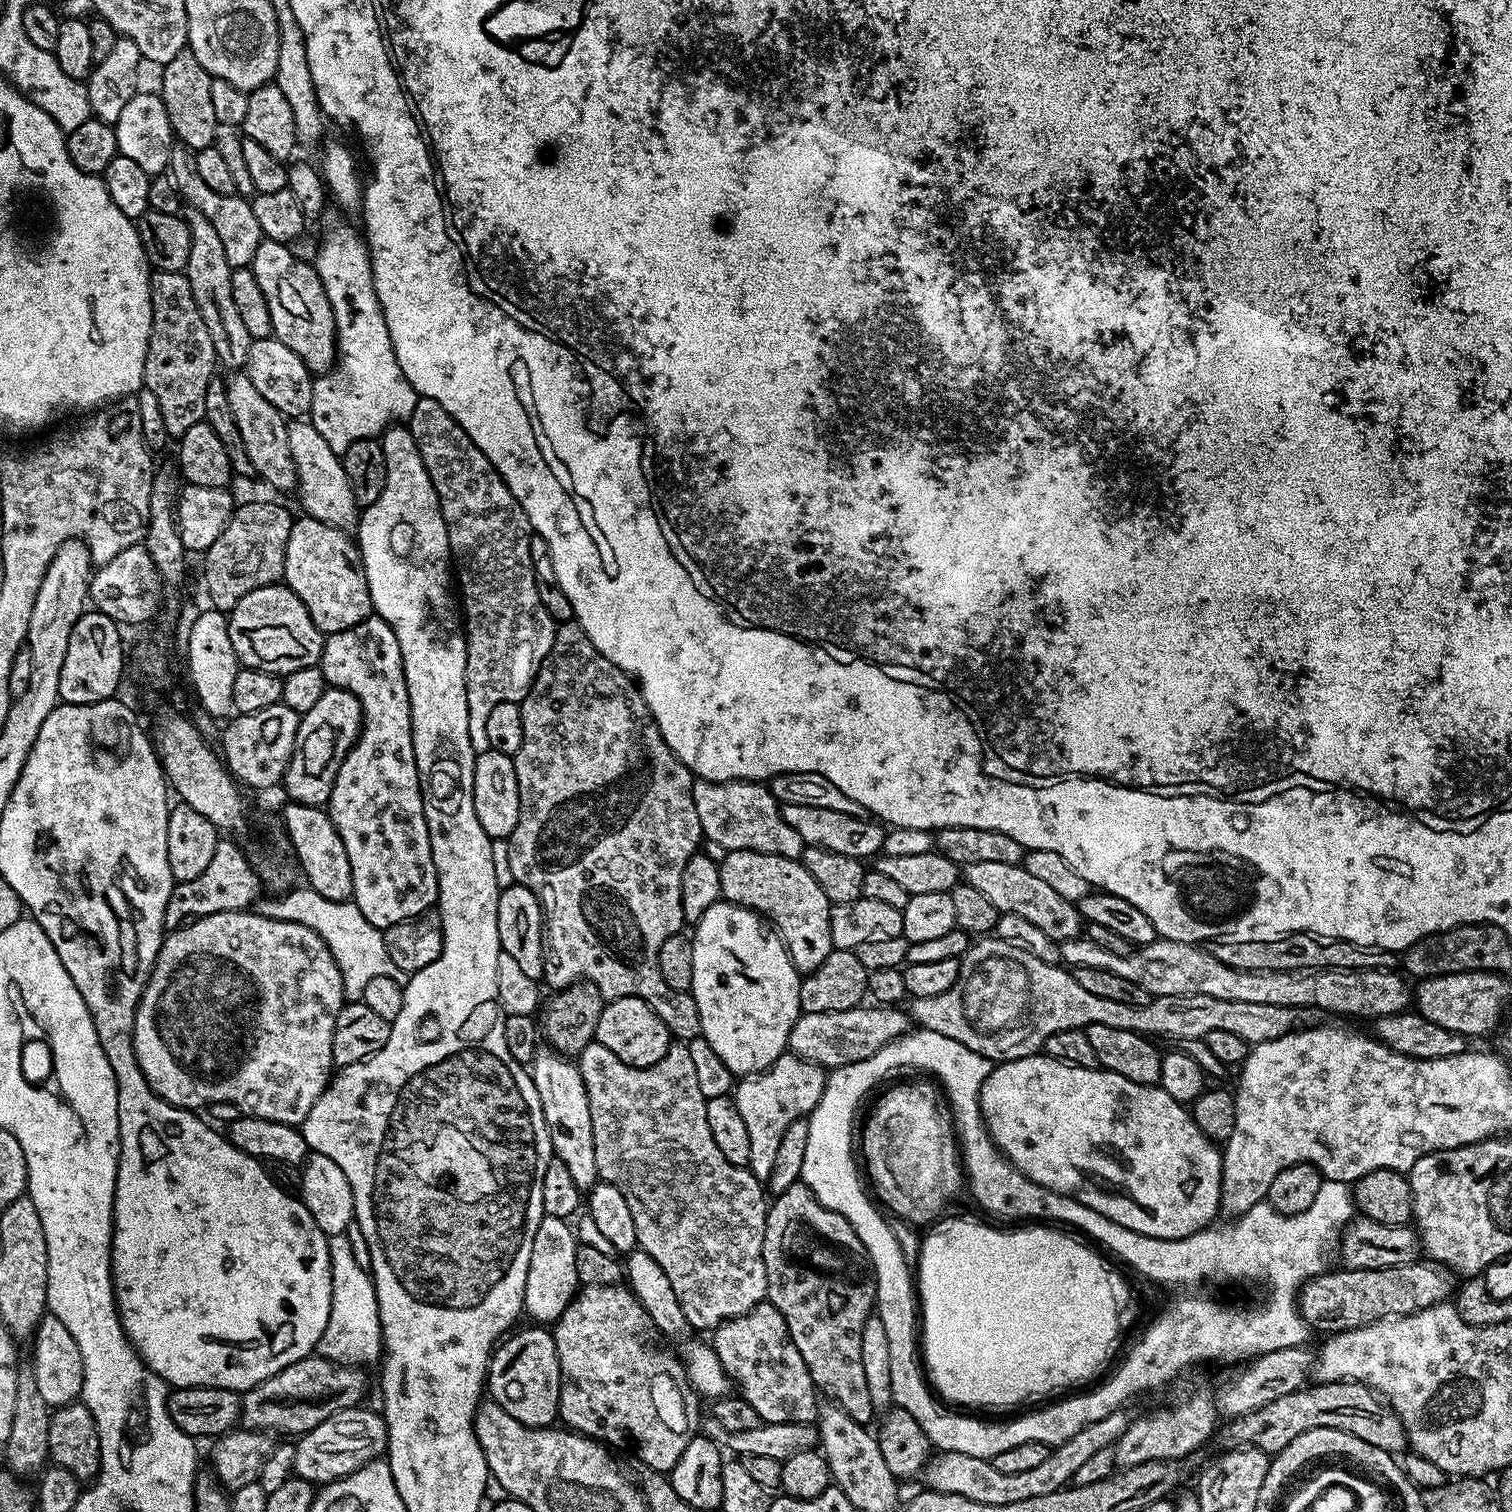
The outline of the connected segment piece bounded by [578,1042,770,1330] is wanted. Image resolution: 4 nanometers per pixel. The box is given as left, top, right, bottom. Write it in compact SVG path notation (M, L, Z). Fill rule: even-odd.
M593 1042L581 1050L578 1067L590 1102L590 1122L594 1126L594 1158L598 1161L600 1180L618 1186L618 1190L622 1190L626 1206L630 1206L630 1215L634 1218L637 1245L646 1254L650 1254L650 1258L654 1258L654 1262L658 1262L662 1270L666 1270L666 1278L670 1278L670 1286L674 1286L674 1294L678 1294L678 1302L682 1306L682 1314L686 1314L689 1329L715 1330L729 1320L739 1320L740 1317L747 1316L756 1305L765 1303L768 1295L768 1275L764 1265L762 1242L770 1204L767 1199L764 1201L766 1192L761 1181L756 1179L756 1175L748 1168L736 1168L730 1162L726 1162L726 1158L722 1158L722 1150L714 1146L714 1134L710 1134L710 1122L706 1122L708 1101L698 1087L698 1078L694 1074L694 1062L690 1059L687 1043L674 1042L657 1064L649 1068L635 1068L626 1066L626 1062L610 1054L606 1046Z

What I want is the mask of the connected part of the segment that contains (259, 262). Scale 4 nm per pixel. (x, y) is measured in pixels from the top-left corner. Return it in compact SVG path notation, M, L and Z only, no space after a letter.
M261 240L250 265L254 278L258 278L258 286L262 286L262 294L266 294L266 306L270 306L270 322L276 339L281 340L302 362L308 364L313 374L327 374L332 371L338 360L336 346L336 319L330 306L330 298L322 286L322 278L318 278L315 267L304 260L299 260L292 253L293 249L286 244L273 240Z

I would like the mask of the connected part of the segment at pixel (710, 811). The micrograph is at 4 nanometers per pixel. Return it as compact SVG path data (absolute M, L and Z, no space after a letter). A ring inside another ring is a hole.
M697 779L692 785L692 797L704 836L712 839L723 850L765 852L791 860L803 857L806 845L802 834L798 834L798 830L793 830L786 818L782 818L782 806L772 796L771 787L751 780L710 782Z

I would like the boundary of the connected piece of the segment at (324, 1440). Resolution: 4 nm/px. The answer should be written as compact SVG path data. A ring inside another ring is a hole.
M364 1406L330 1414L326 1422L314 1426L295 1441L292 1471L303 1480L323 1486L368 1467L371 1460L383 1457L388 1447L388 1427L379 1411L367 1412Z

